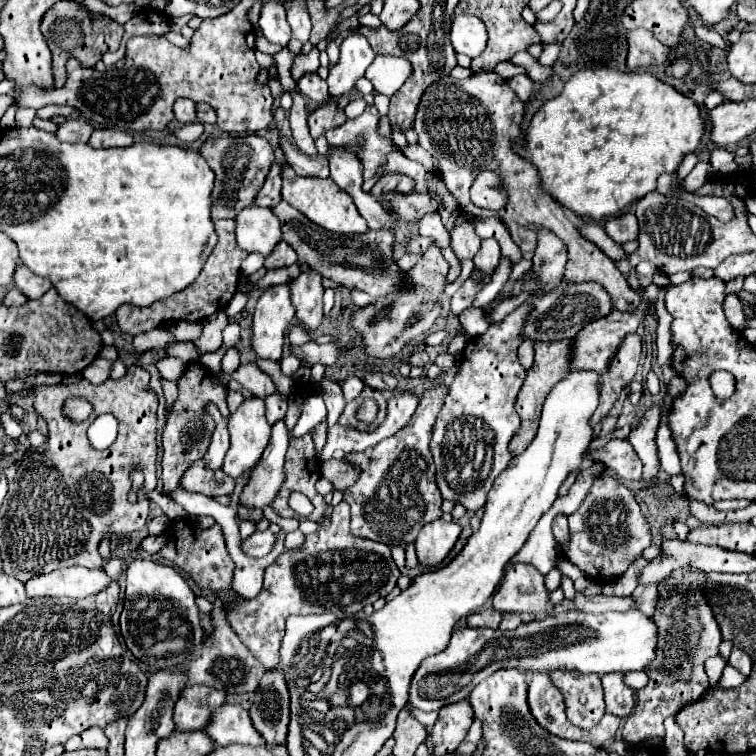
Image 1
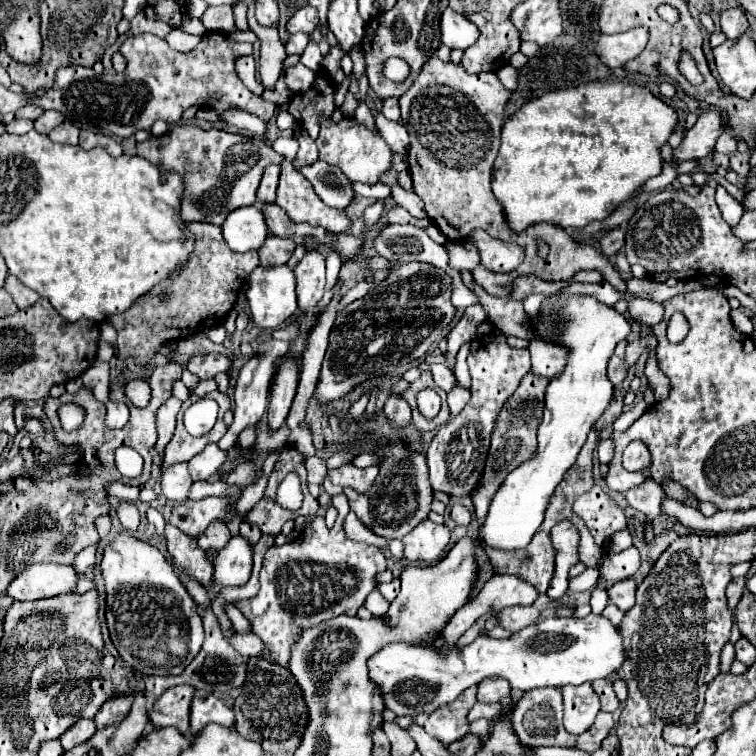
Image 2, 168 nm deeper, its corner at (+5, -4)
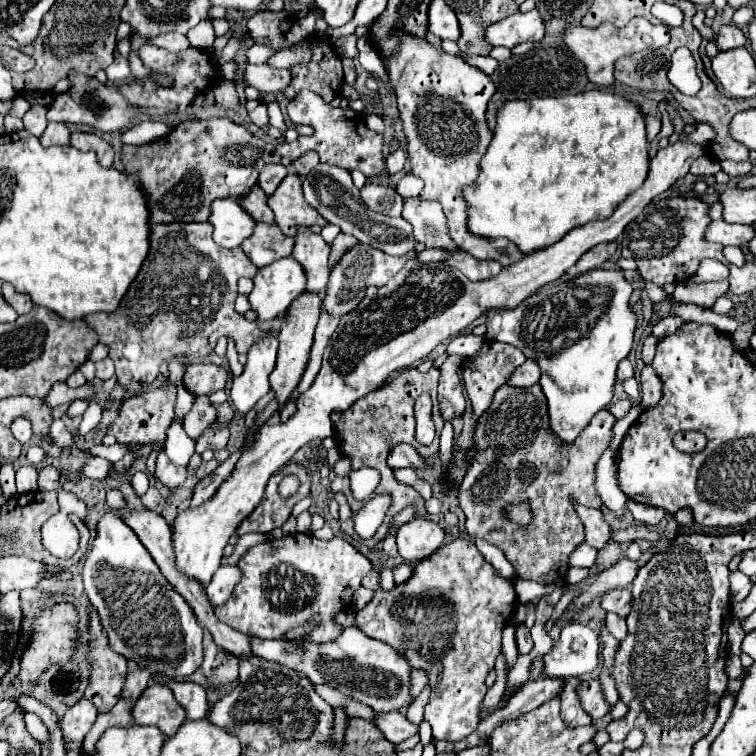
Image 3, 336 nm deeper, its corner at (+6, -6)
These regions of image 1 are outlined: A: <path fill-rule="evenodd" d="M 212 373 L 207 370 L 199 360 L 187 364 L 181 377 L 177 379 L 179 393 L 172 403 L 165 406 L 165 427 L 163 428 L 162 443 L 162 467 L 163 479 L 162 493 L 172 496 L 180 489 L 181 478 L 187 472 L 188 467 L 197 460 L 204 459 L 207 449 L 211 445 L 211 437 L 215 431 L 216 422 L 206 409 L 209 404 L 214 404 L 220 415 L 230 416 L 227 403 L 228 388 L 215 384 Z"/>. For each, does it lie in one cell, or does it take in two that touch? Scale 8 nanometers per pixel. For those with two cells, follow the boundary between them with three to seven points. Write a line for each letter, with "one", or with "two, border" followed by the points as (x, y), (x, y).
A: one

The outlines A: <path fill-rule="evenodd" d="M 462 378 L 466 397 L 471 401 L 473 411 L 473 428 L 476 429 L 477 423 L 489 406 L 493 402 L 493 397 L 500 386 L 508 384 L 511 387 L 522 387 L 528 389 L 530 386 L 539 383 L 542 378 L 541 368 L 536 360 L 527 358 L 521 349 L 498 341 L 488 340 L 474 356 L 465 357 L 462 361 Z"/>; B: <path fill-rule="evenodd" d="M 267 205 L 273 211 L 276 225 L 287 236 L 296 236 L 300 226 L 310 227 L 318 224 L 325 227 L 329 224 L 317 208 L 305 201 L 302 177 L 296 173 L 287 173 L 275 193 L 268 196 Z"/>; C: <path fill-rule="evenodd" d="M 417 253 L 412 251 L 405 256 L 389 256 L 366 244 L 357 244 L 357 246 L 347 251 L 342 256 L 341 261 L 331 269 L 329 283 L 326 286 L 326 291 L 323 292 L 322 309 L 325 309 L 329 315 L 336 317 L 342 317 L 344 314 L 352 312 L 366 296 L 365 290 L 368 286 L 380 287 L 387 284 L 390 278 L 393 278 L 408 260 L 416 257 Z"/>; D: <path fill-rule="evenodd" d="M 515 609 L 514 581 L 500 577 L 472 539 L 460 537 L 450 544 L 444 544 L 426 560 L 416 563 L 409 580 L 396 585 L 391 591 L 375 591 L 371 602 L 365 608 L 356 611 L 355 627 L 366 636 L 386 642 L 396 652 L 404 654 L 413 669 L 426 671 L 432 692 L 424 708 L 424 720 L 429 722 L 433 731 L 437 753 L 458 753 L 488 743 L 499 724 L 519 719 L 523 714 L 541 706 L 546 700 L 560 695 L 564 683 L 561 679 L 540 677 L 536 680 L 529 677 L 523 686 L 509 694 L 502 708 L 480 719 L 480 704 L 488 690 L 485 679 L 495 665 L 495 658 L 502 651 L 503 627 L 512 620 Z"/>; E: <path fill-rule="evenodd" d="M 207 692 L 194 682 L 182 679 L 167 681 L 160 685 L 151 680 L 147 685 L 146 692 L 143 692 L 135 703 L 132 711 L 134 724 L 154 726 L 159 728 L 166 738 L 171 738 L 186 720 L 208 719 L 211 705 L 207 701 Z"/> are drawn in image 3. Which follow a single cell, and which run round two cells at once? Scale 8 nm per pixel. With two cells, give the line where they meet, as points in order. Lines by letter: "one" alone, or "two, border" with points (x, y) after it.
A: two, border (527, 358), (510, 375), (506, 382)
B: one
C: one
D: two, border (480, 719), (476, 727), (464, 738), (456, 741), (436, 741)
E: two, border (164, 684), (171, 690), (176, 701), (184, 710), (186, 718)

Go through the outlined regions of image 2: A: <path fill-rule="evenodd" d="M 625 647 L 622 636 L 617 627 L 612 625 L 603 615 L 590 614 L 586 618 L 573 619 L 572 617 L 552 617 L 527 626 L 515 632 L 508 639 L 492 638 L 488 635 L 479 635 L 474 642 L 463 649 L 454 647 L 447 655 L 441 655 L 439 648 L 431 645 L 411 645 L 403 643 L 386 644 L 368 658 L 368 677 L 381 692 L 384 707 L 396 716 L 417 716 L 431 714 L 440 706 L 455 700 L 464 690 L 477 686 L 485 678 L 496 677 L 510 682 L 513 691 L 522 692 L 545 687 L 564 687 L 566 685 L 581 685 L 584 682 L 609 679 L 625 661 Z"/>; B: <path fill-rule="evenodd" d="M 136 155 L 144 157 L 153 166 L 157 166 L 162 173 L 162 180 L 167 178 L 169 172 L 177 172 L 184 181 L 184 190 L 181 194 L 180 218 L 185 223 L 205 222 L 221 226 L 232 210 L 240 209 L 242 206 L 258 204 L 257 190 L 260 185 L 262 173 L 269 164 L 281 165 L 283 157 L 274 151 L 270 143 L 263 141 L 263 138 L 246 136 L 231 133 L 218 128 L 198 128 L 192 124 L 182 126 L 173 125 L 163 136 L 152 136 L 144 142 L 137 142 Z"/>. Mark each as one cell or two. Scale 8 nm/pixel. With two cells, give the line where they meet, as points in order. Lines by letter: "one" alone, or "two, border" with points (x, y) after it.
A: one
B: one

